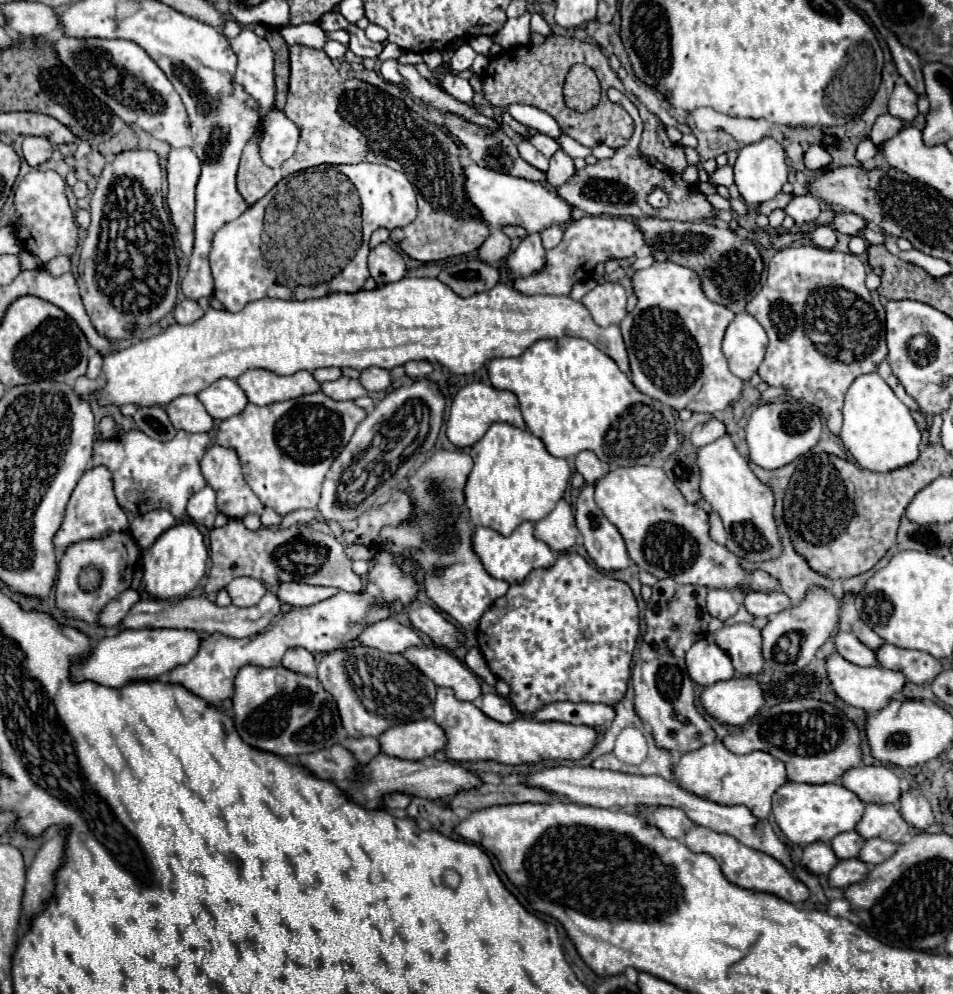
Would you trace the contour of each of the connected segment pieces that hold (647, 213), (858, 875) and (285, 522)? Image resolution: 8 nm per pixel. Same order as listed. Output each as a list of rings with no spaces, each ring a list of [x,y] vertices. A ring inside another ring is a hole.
[[[610,89],[608,99],[612,103],[620,103],[630,117],[636,123],[634,135],[630,137],[630,143],[626,147],[620,147],[614,151],[610,159],[600,159],[594,165],[586,165],[580,169],[580,173],[574,173],[568,183],[564,183],[558,189],[558,195],[568,201],[570,205],[582,209],[588,215],[610,215],[610,217],[622,217],[622,219],[640,219],[640,217],[658,217],[658,219],[678,219],[678,221],[704,221],[704,219],[718,219],[714,207],[706,199],[704,193],[700,193],[698,185],[686,183],[678,171],[672,171],[664,167],[662,163],[644,159],[638,155],[638,141],[642,135],[642,121],[638,115],[636,105],[620,91]],[[654,189],[664,189],[670,203],[662,209],[656,209],[648,203],[648,195]]]
[[[842,859],[828,873],[828,883],[832,887],[848,887],[852,883],[864,881],[868,875],[868,867],[860,859]]]
[[[296,511],[296,513],[288,515],[288,517],[284,517],[278,527],[284,529],[284,527],[290,527],[290,525],[294,525],[294,523],[306,523],[306,521],[312,519],[312,517],[316,517],[316,511]]]

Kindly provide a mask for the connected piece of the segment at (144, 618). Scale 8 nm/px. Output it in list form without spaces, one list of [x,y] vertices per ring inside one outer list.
[[[266,593],[256,607],[218,607],[216,603],[208,601],[206,597],[186,597],[180,601],[158,601],[152,597],[146,597],[138,601],[128,615],[120,621],[120,629],[190,629],[196,633],[222,633],[232,639],[242,639],[242,637],[252,637],[266,629],[266,625],[278,615],[280,611],[280,601],[276,599],[274,593]]]

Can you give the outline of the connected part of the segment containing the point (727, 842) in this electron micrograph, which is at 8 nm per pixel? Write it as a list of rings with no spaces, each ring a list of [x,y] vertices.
[[[692,825],[688,829],[688,833],[684,835],[684,845],[692,853],[706,853],[706,855],[714,857],[718,861],[722,873],[728,877],[728,881],[736,883],[738,887],[772,893],[772,895],[778,895],[780,899],[790,901],[790,903],[802,903],[808,897],[806,885],[800,883],[780,861],[772,859],[770,855],[764,855],[760,851],[754,851],[754,849],[742,845],[740,841],[732,839],[730,835],[720,835],[720,833],[712,831],[712,829],[706,829],[706,827],[700,827],[700,825]]]

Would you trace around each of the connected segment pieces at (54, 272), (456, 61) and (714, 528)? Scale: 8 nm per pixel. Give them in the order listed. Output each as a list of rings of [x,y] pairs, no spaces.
[[[56,257],[56,259],[48,261],[48,263],[44,265],[44,269],[46,269],[52,277],[60,277],[60,275],[64,275],[64,273],[70,271],[70,259],[68,259],[68,257]]]
[[[464,43],[462,47],[456,49],[456,53],[454,53],[452,61],[450,61],[450,71],[452,73],[460,73],[464,69],[470,69],[474,57],[476,57],[476,51],[468,43]]]
[[[708,513],[708,523],[710,523],[710,537],[724,545],[726,543],[726,531],[724,531],[724,525],[720,521],[720,515],[718,513]]]

